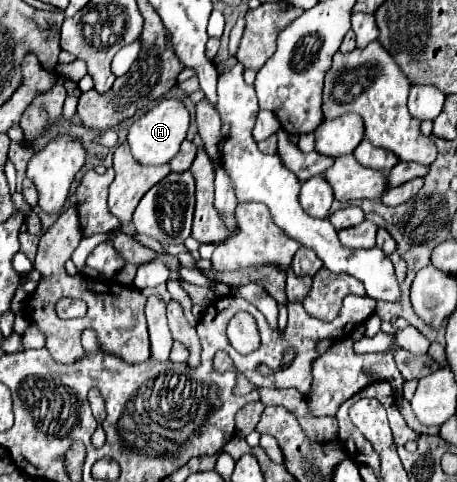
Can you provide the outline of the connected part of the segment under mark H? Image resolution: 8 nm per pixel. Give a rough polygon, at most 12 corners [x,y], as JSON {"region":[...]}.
{"region":[[163,98],[133,122],[139,164],[167,164],[189,130],[189,110]]}

